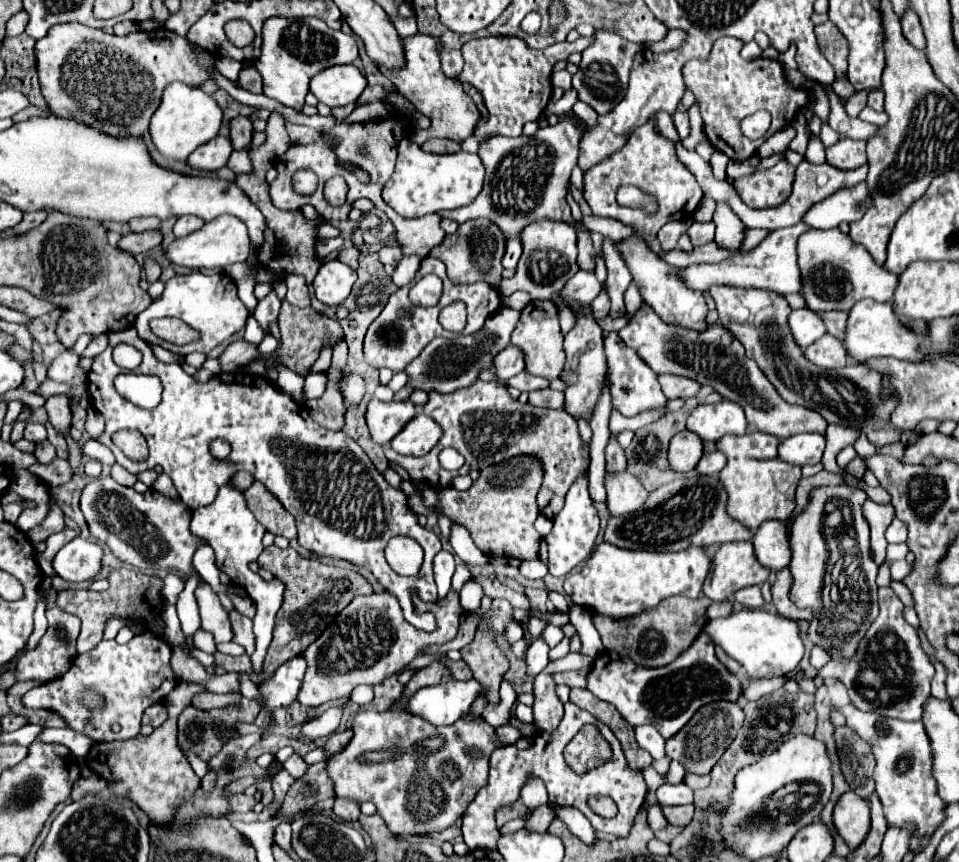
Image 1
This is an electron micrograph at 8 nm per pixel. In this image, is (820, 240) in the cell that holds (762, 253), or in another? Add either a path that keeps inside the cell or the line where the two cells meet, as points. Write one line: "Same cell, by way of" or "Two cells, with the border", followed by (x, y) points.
Two cells, with the border (801, 294), (802, 284), (800, 269), (798, 269), (797, 264), (796, 243), (798, 237), (800, 237), (802, 233), (809, 231), (809, 228)

